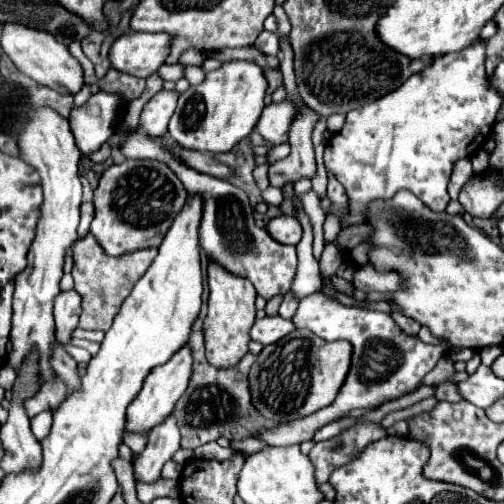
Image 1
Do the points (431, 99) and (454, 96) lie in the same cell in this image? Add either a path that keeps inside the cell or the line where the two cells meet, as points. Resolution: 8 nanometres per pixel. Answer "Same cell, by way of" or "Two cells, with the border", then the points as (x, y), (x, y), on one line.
Same cell, by way of (442, 87)

